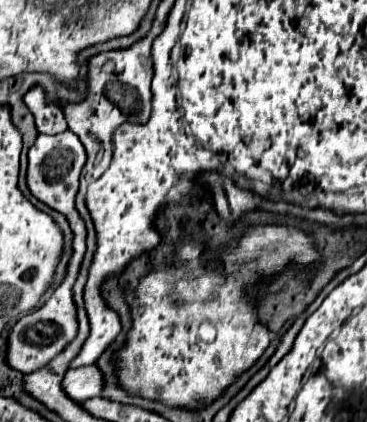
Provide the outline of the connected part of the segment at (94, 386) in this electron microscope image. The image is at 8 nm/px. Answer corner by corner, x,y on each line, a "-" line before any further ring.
83,366
77,370
69,370
65,376
65,392
73,396
73,400
89,400
101,396
105,390
103,372
97,366

